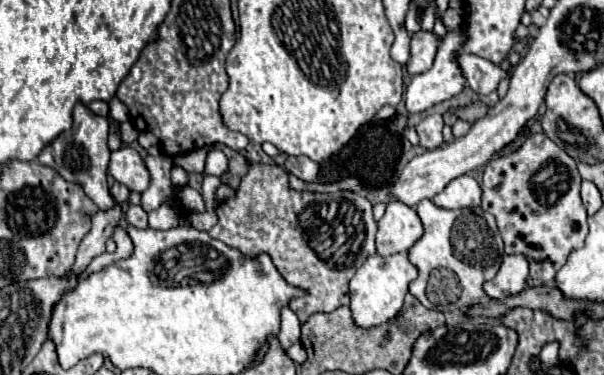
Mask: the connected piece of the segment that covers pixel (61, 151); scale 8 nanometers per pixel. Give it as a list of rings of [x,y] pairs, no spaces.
[[[79,102],[73,112],[71,130],[59,134],[37,156],[41,164],[55,168],[65,180],[81,184],[85,194],[99,206],[99,210],[107,210],[115,204],[107,186],[107,162],[111,154],[111,150],[107,150],[107,134],[109,134],[109,120],[105,116],[93,114],[83,102]]]

